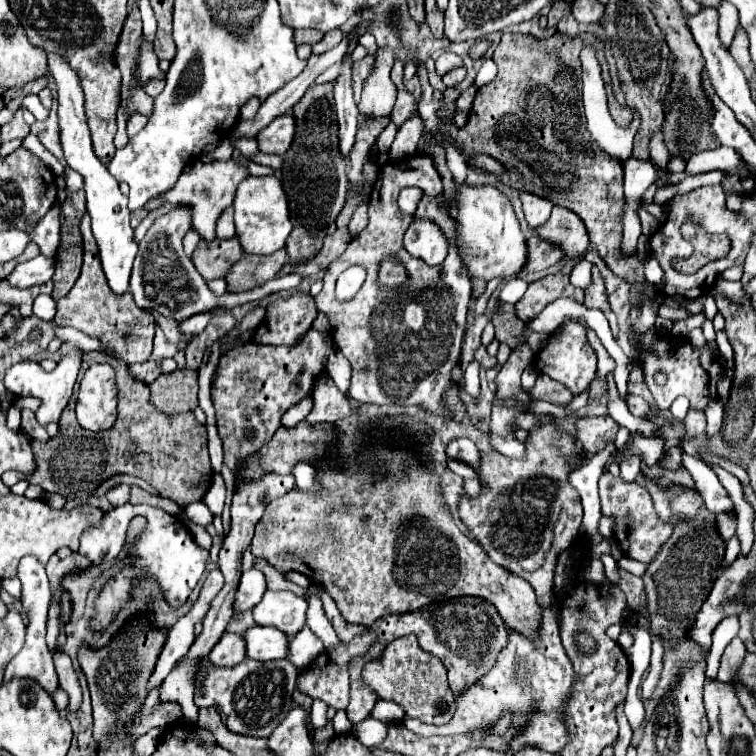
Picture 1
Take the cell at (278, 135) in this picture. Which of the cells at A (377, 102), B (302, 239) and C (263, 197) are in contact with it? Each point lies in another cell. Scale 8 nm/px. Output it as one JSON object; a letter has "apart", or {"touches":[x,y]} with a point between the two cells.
{"A":"apart","B":{"touches":[293,135]},"C":"apart"}

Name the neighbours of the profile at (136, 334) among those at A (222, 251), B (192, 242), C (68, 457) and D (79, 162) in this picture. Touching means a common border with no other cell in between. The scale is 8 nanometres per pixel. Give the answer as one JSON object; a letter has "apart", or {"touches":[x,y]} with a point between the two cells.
{"A":"apart","B":"apart","C":{"touches":[117,357]},"D":{"touches":[100,260]}}

